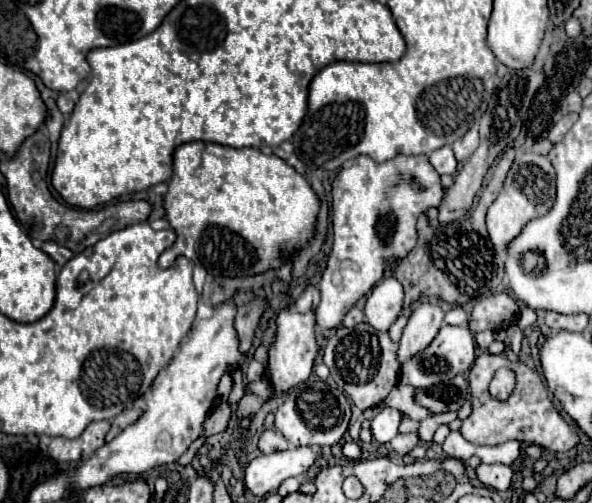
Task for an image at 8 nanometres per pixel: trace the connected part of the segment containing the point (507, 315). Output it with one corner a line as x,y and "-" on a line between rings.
505,291
491,295
487,299
481,299
473,307
473,313
469,317
469,329
473,333
479,333
483,329
489,329
489,331
505,329
515,321
515,317
519,315
519,309
521,307
513,295

